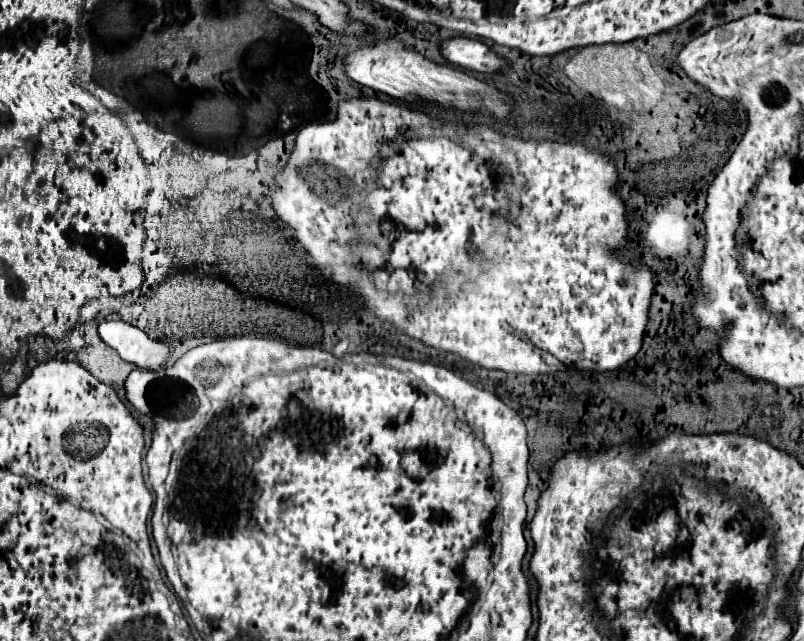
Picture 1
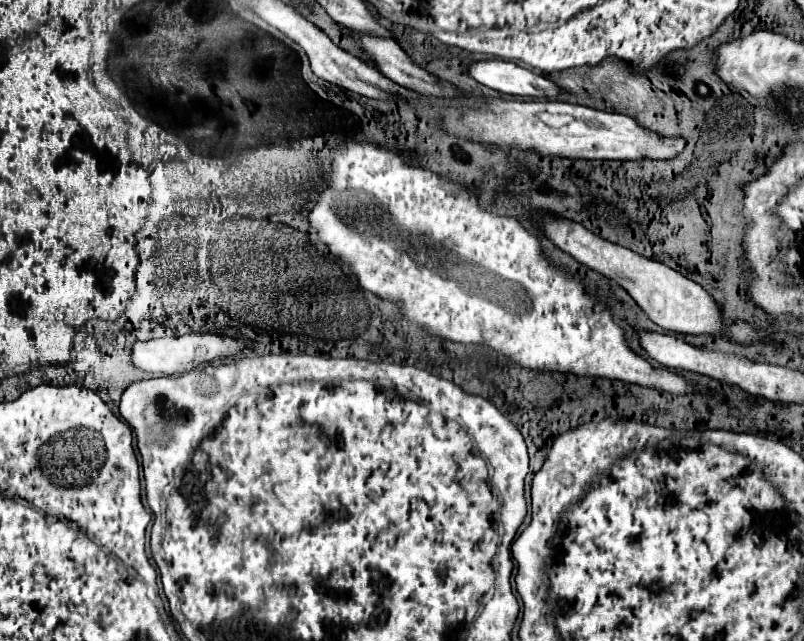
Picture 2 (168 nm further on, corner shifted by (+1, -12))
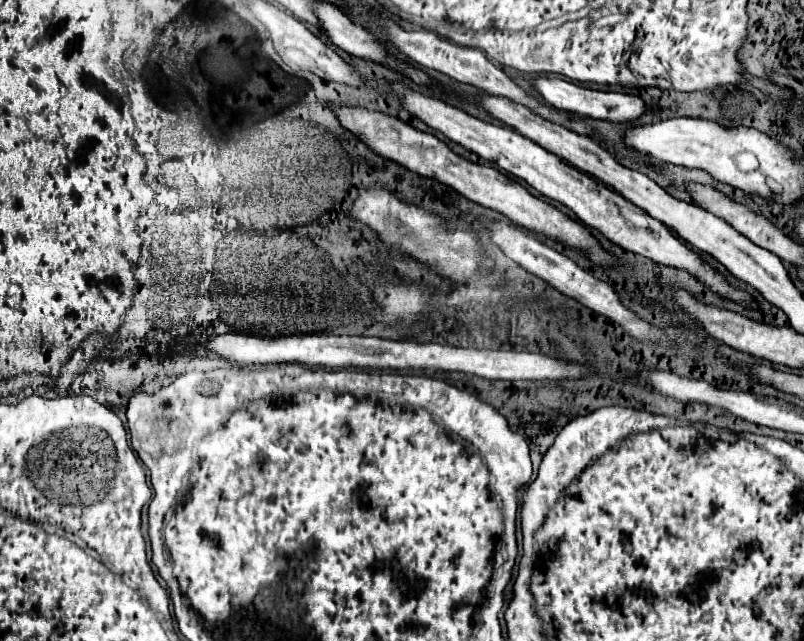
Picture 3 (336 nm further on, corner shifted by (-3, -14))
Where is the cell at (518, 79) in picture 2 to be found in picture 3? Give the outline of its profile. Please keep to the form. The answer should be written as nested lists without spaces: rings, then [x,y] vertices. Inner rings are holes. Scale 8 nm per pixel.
[[[540,77],[536,81],[532,81],[534,89],[542,95],[542,99],[560,109],[560,111],[568,111],[568,113],[576,113],[580,117],[590,117],[590,119],[602,119],[602,121],[612,121],[612,123],[632,123],[636,121],[640,115],[644,115],[646,105],[638,95],[626,95],[626,93],[612,93],[612,91],[594,91],[594,89],[586,89],[586,87],[578,87],[570,81],[564,79],[552,79],[552,77]]]

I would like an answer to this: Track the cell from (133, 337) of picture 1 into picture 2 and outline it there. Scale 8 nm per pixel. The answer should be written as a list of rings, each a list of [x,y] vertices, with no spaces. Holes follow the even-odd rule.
[[[198,333],[198,335],[182,335],[182,337],[170,337],[170,339],[154,339],[154,341],[136,341],[132,345],[130,361],[146,371],[146,373],[158,373],[158,375],[176,375],[186,373],[194,367],[204,367],[208,361],[218,357],[236,355],[244,347],[242,341],[220,335],[220,333]]]

